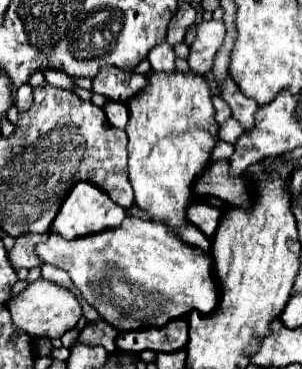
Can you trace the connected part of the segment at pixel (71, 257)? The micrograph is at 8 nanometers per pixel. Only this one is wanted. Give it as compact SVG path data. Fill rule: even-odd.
M124 218L120 228L110 228L100 234L90 234L76 238L72 242L50 234L46 244L38 244L40 260L66 270L82 292L84 300L102 316L104 322L114 326L118 332L140 330L140 328L160 328L170 320L184 318L192 310L210 314L218 306L218 286L212 274L212 258L204 250L182 242L160 222L146 222L140 218Z

